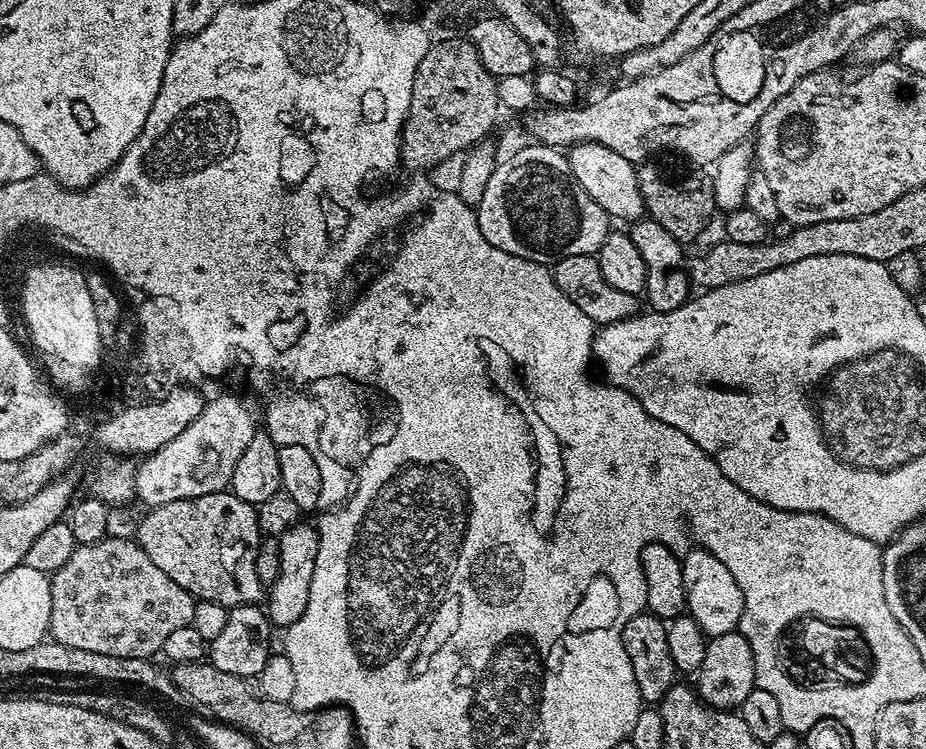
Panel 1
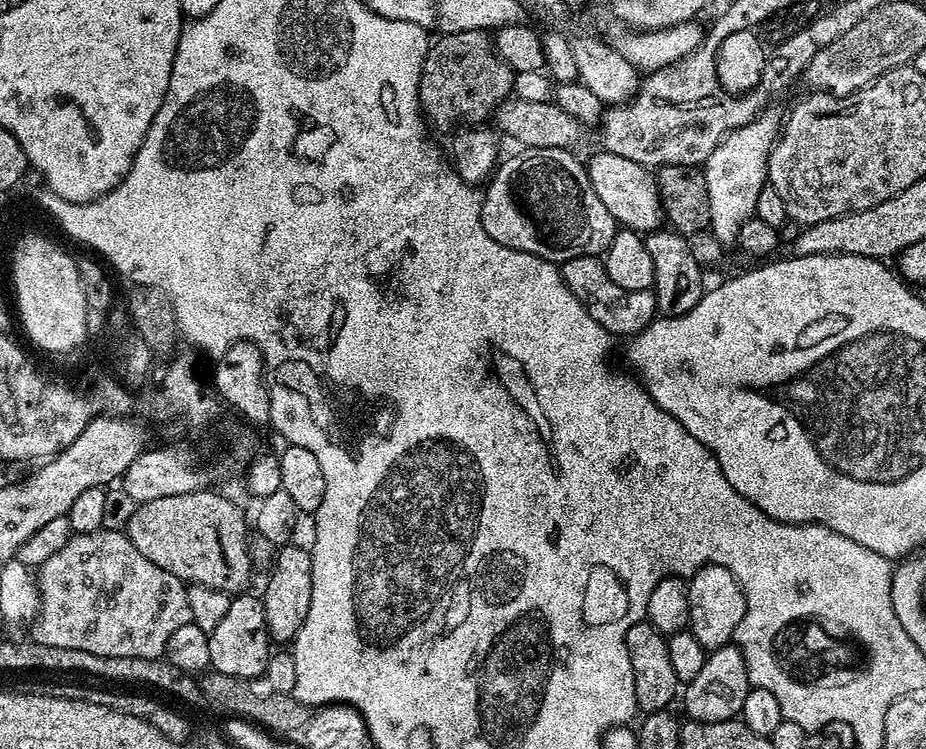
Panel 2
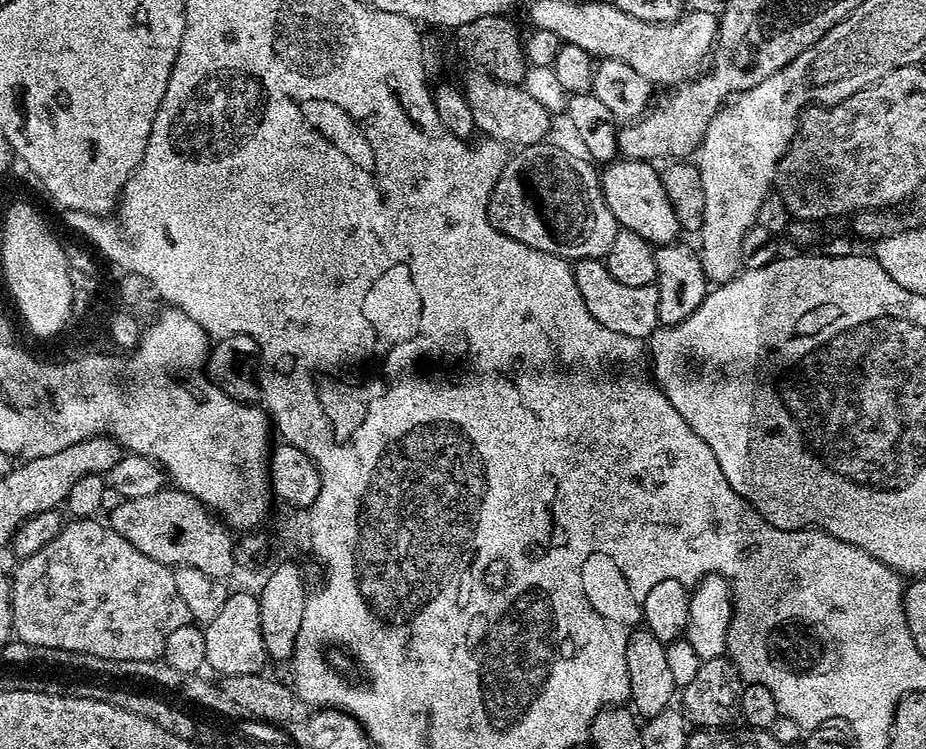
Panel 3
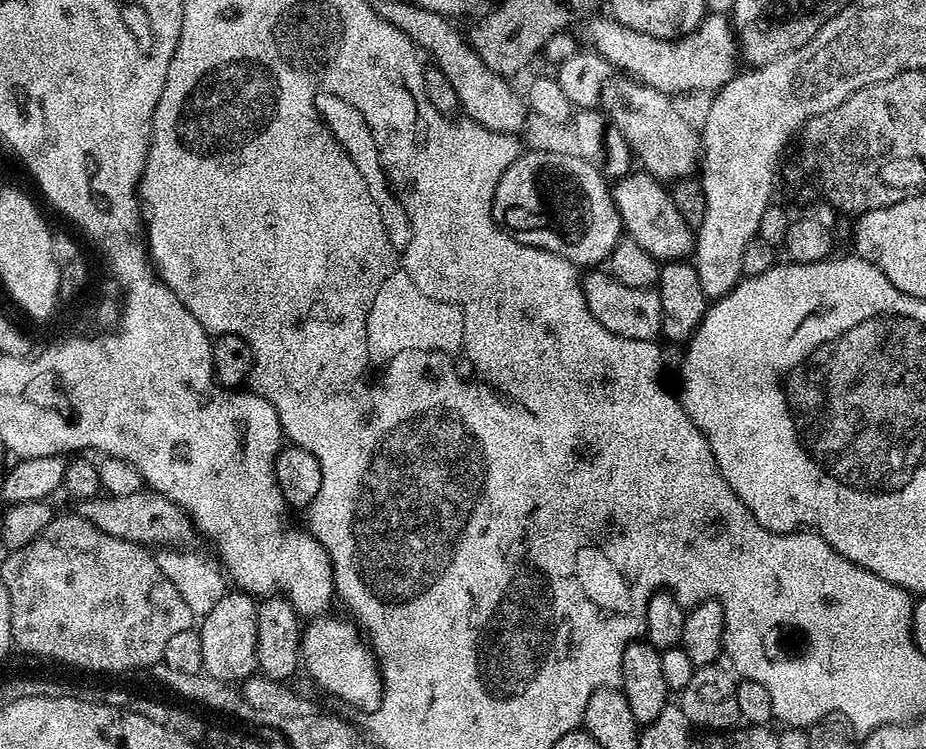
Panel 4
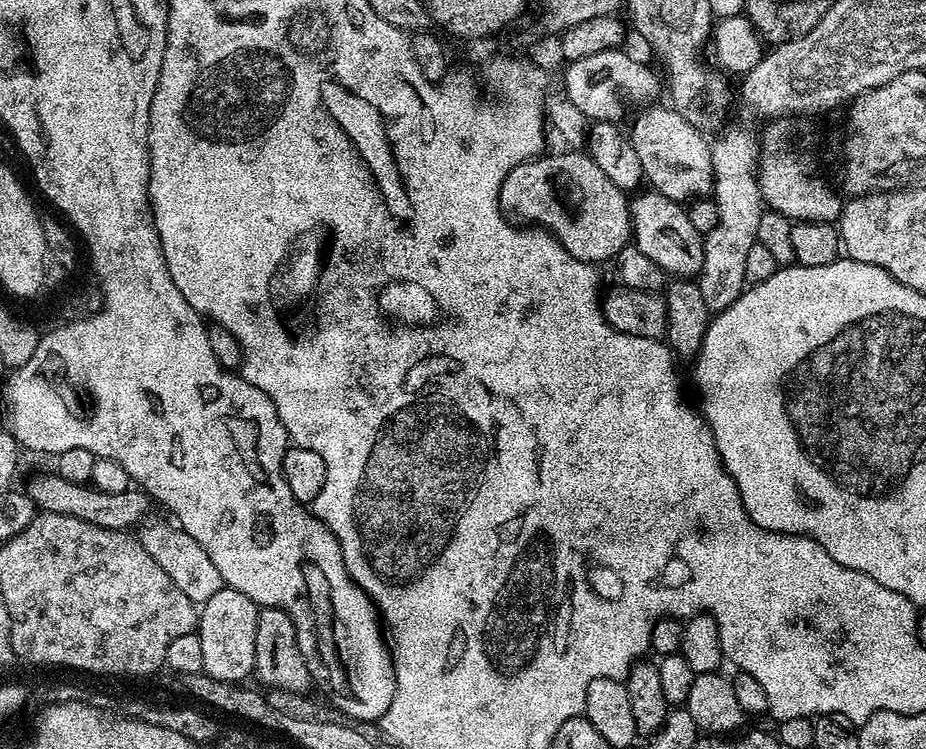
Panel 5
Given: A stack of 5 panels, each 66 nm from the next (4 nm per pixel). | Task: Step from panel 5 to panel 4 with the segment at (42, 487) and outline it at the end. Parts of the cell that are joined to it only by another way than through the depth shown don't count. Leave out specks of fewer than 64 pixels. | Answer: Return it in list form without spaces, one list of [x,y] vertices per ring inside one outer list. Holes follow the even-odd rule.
[[[151,490],[121,496],[99,494],[92,499],[79,501],[78,507],[78,515],[86,518],[86,522],[126,542],[184,550],[195,545],[192,543],[198,540],[196,525],[192,523],[192,519],[173,500]]]

